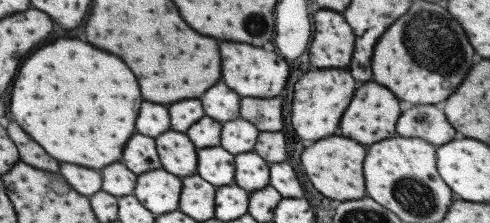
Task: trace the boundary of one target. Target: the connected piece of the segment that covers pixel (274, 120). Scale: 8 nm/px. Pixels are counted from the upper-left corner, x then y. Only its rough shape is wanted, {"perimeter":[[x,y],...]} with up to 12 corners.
{"perimeter":[[241,98],[239,116],[281,130],[281,98]]}

